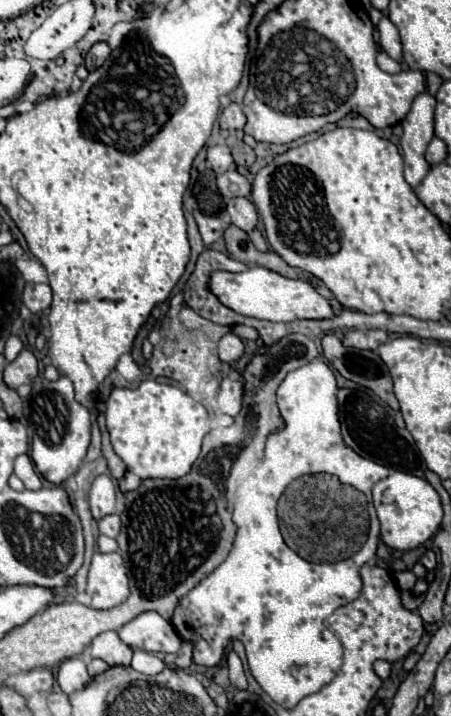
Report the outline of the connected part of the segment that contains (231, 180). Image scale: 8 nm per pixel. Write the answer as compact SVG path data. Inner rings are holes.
M234 168L218 176L218 190L224 198L234 198L234 196L250 196L250 182L236 172Z

